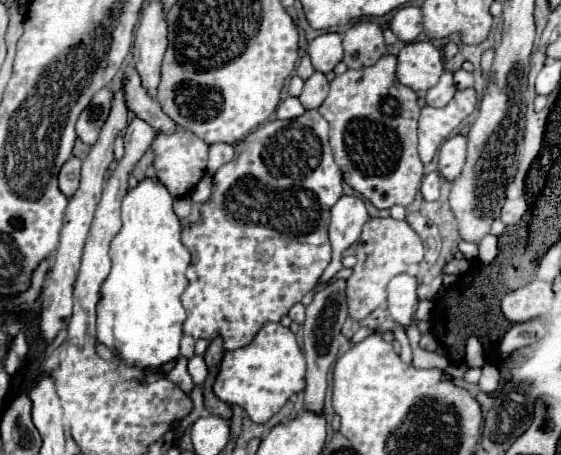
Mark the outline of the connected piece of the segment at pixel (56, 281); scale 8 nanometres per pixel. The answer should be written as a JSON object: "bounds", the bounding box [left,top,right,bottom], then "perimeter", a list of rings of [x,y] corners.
{"bounds":[41,87,129,341],"perimeter":[[[119,87],[113,95],[113,105],[111,105],[111,113],[109,119],[105,121],[101,133],[99,133],[99,141],[91,147],[87,159],[83,161],[83,169],[81,169],[81,185],[75,191],[75,195],[69,199],[67,211],[65,211],[65,221],[63,221],[63,229],[61,229],[61,241],[57,247],[57,259],[55,265],[49,271],[49,285],[43,291],[43,313],[41,313],[41,333],[47,341],[53,341],[53,337],[57,335],[57,331],[61,331],[63,327],[67,327],[69,317],[71,317],[71,307],[73,307],[73,281],[77,277],[79,271],[79,261],[81,261],[81,251],[85,245],[85,237],[89,231],[89,225],[93,221],[95,215],[95,207],[101,199],[101,191],[103,191],[103,183],[105,183],[105,171],[109,167],[109,163],[113,161],[113,141],[115,137],[129,125],[129,109],[125,103],[125,91],[123,87]]]}

